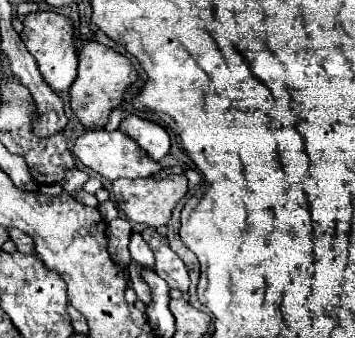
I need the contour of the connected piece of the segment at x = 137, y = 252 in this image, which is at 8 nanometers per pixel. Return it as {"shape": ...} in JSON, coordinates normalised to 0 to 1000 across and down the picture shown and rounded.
{"shape":[[[372,689],[372,707],[366,707],[366,754],[383,778],[406,784],[406,790],[434,790],[434,754],[417,731],[417,719],[406,719],[400,695],[394,689]]]}

